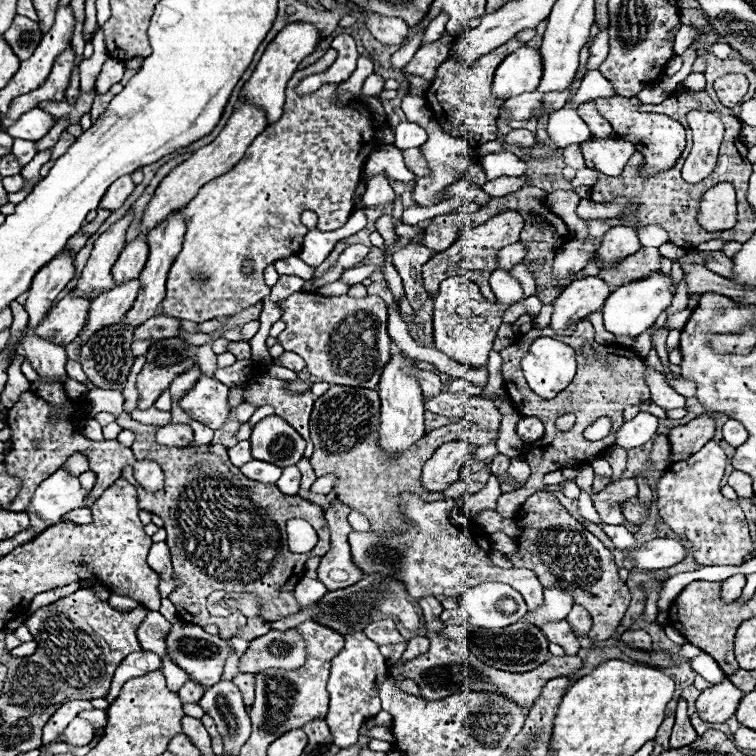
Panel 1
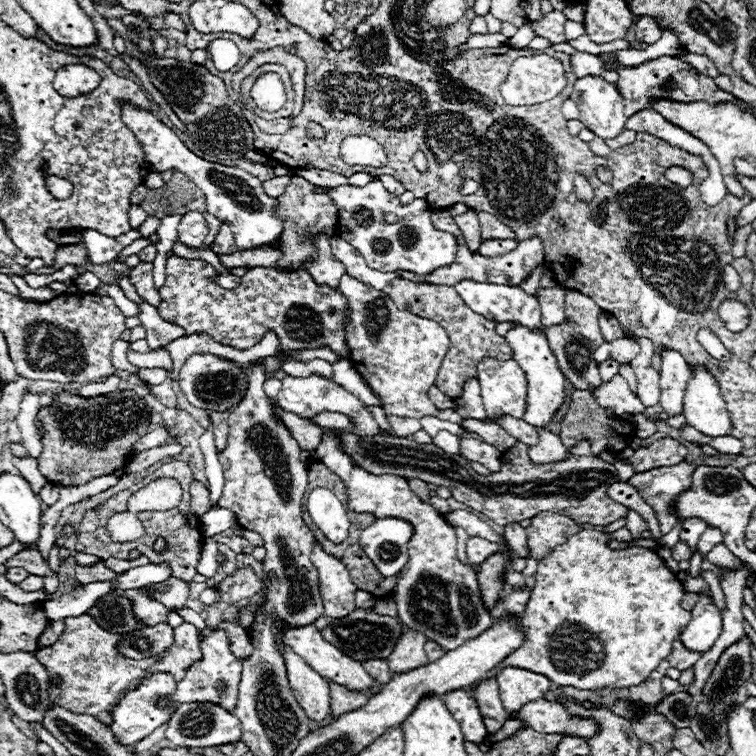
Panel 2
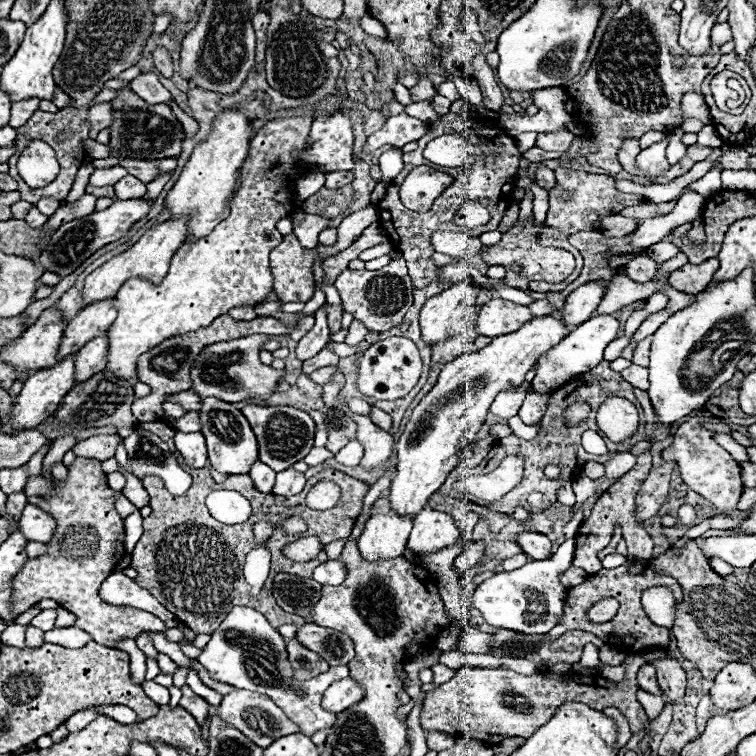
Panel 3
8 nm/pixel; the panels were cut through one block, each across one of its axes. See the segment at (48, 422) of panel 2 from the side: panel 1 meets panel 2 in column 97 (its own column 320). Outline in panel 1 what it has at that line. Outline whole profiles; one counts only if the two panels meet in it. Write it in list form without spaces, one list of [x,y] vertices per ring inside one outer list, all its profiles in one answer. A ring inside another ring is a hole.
[[[330,386],[326,394],[322,394],[314,402],[314,410],[310,416],[310,438],[314,444],[314,454],[310,456],[310,464],[314,474],[326,476],[334,474],[334,492],[340,502],[348,504],[352,510],[360,510],[372,524],[374,532],[396,532],[404,530],[408,522],[398,516],[398,494],[402,490],[416,492],[422,500],[442,500],[442,492],[426,492],[420,482],[422,466],[434,454],[434,450],[450,440],[468,440],[470,444],[488,444],[492,434],[482,430],[480,426],[458,420],[454,424],[436,428],[400,456],[390,456],[378,446],[378,422],[380,422],[380,400],[376,390],[372,388],[352,388],[352,386]]]

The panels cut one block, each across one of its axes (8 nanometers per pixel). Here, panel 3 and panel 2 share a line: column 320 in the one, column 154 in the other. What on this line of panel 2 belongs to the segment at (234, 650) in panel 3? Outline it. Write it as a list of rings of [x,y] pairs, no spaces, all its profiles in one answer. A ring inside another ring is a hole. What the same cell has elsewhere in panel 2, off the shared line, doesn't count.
[[[152,674],[150,678],[146,678],[136,690],[126,692],[120,702],[114,706],[112,710],[112,724],[108,726],[112,730],[112,734],[116,736],[116,740],[122,746],[134,746],[136,742],[140,742],[142,738],[146,738],[150,732],[154,732],[158,726],[162,726],[164,722],[168,722],[170,712],[176,708],[168,708],[168,710],[158,710],[152,702],[152,698],[164,696],[164,694],[172,694],[172,690],[176,688],[176,680],[172,674]]]

